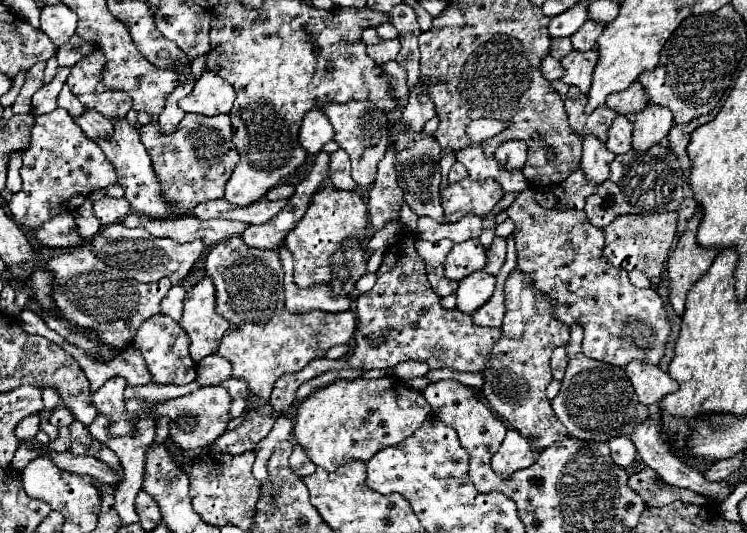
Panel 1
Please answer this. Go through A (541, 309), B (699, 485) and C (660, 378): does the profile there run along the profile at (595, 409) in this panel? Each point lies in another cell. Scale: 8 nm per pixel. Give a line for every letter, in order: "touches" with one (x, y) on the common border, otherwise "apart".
A: touches (558, 418)
B: touches (641, 422)
C: touches (633, 388)

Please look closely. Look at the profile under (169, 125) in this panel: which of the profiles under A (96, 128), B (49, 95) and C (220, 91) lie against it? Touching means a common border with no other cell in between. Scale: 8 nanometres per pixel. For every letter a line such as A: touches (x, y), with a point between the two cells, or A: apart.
A: apart
B: apart
C: touches (183, 97)

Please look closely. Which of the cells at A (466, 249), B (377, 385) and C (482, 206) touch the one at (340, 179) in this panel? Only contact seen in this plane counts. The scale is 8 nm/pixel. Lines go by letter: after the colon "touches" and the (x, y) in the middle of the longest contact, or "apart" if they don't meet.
A: apart
B: apart
C: apart

